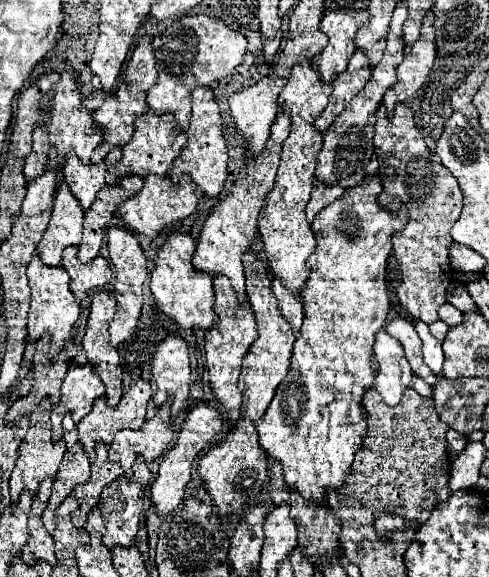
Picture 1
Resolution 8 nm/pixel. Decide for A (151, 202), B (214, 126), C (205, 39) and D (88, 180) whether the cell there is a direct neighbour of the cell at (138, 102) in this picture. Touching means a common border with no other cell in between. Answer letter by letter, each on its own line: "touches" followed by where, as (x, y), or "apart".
A: apart
B: apart
C: touches (157, 74)
D: touches (105, 156)

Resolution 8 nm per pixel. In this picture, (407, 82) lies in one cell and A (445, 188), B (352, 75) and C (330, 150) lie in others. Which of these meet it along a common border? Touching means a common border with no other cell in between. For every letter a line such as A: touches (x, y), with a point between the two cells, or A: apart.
A: touches (393, 109)
B: apart
C: touches (395, 74)

